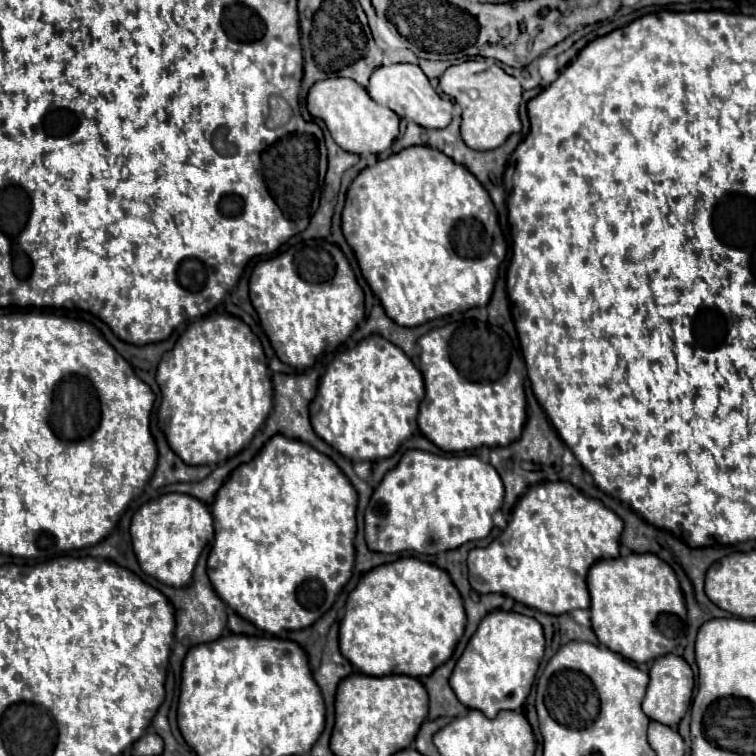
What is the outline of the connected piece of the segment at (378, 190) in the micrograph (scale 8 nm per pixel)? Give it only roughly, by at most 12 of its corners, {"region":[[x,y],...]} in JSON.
{"region":[[429,146],[361,170],[343,236],[399,326],[487,306],[487,190]]}

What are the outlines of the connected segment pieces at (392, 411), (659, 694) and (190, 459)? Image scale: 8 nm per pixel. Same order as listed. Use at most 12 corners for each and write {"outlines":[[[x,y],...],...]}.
{"outlines":[[[369,336],[326,367],[311,424],[351,462],[417,430],[423,376]],[[681,656],[653,662],[643,712],[677,728],[691,706],[693,670]],[[235,316],[189,324],[157,370],[159,426],[189,466],[253,440],[273,406]]]}

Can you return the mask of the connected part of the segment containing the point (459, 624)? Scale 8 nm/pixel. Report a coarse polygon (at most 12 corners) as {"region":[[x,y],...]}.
{"region":[[369,570],[339,648],[367,676],[429,676],[465,622],[445,570]]}

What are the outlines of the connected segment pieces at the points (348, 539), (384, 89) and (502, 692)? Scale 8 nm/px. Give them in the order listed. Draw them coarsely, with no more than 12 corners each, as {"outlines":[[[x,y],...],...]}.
{"outlines":[[[273,436],[211,506],[207,574],[277,636],[351,578],[357,492]],[[415,64],[381,66],[369,96],[399,118],[445,128],[454,102]],[[495,610],[457,660],[451,688],[495,718],[521,710],[543,628]]]}

